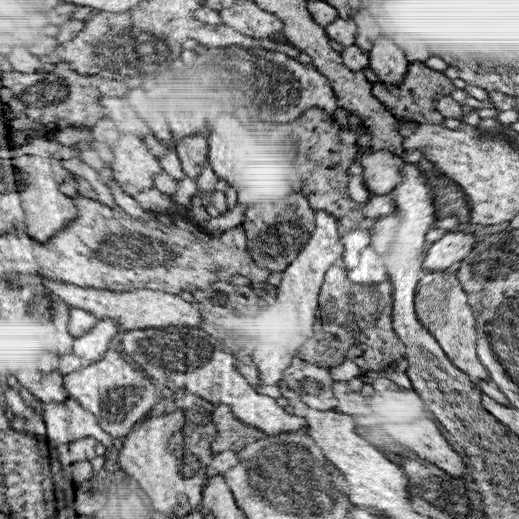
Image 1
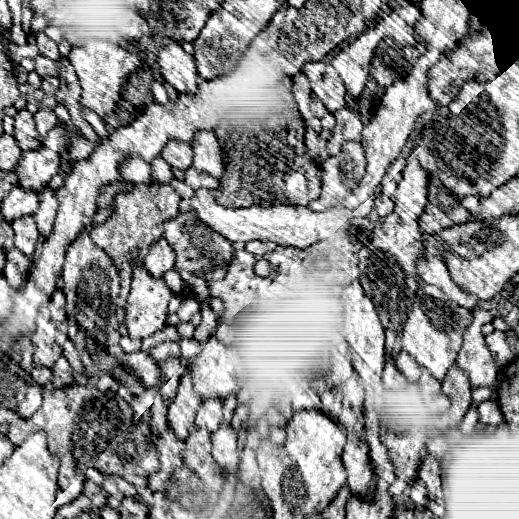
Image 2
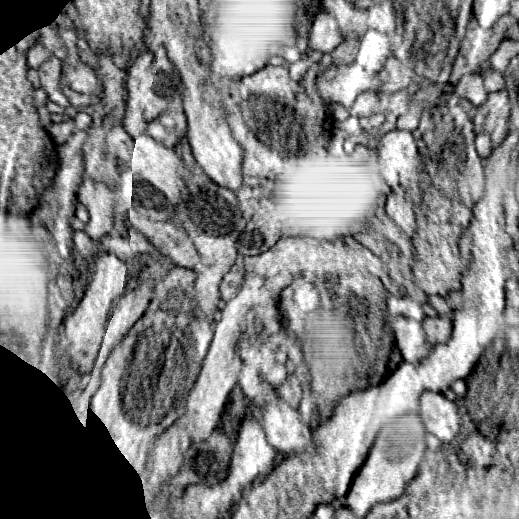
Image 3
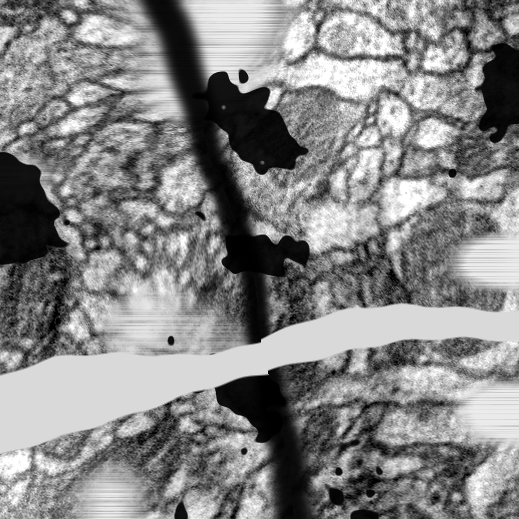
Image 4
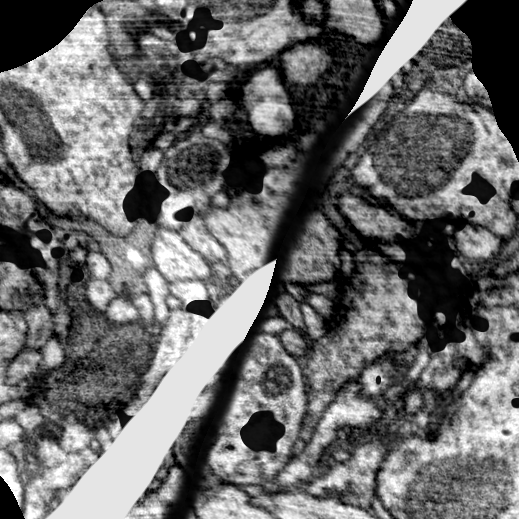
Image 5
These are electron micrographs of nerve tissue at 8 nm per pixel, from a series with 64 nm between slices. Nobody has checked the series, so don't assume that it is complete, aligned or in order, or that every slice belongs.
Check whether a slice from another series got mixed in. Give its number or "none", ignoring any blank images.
5

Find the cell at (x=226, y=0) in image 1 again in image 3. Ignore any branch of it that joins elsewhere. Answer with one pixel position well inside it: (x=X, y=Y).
(x=494, y=80)

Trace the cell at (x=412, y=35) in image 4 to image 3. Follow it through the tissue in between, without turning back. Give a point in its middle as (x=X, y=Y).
(x=347, y=518)

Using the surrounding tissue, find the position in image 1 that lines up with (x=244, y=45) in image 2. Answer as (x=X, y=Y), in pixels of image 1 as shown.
(x=433, y=329)

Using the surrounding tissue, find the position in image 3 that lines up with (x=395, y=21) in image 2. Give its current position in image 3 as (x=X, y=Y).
(x=212, y=505)

